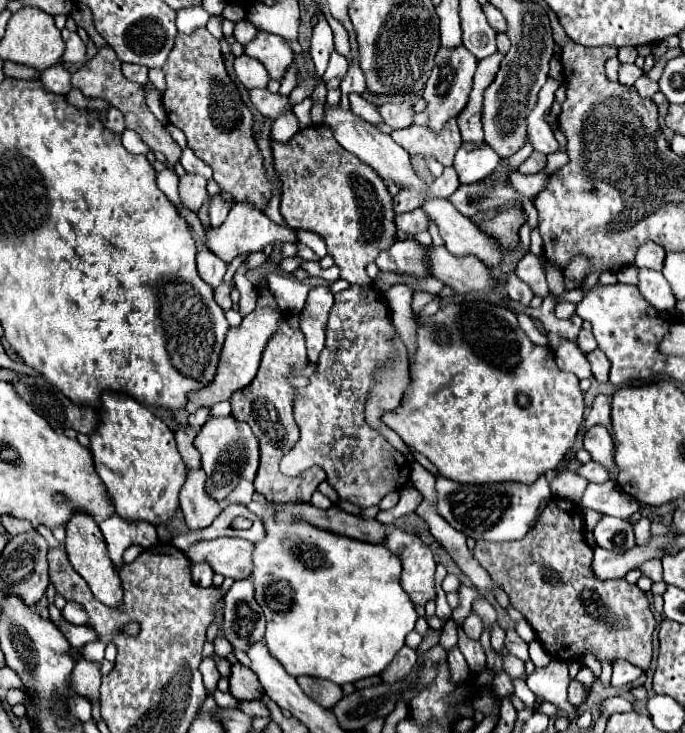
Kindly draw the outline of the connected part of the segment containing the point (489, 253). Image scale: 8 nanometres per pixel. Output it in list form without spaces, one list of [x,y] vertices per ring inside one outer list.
[[[427,197],[421,209],[433,219],[439,227],[439,235],[445,241],[445,247],[455,255],[477,255],[485,265],[497,267],[501,255],[497,245],[487,239],[465,215],[461,215],[449,199]]]

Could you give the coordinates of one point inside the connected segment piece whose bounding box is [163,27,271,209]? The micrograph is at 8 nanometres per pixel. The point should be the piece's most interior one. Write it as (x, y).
(200, 99)

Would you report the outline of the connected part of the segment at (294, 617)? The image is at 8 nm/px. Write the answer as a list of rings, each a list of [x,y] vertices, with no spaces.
[[[251,501],[247,509],[259,515],[267,529],[267,537],[261,543],[255,543],[253,583],[255,599],[267,617],[265,641],[273,657],[277,657],[293,677],[311,675],[335,681],[339,685],[379,675],[405,645],[405,637],[409,631],[413,631],[417,621],[415,607],[399,583],[399,557],[393,555],[385,545],[333,535],[303,521],[273,521],[273,505],[259,505]]]

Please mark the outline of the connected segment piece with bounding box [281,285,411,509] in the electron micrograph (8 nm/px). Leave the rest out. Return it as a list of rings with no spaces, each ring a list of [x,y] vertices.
[[[351,285],[349,289],[335,295],[335,305],[329,313],[327,323],[327,341],[325,349],[319,355],[317,371],[309,377],[309,385],[299,387],[293,399],[293,415],[295,423],[301,429],[301,437],[297,445],[281,459],[281,473],[299,475],[305,469],[317,465],[327,473],[329,485],[339,493],[343,501],[351,501],[359,507],[379,505],[379,501],[403,487],[409,481],[409,463],[407,459],[393,449],[377,431],[373,431],[363,419],[363,403],[367,391],[373,385],[373,369],[383,365],[389,357],[393,357],[393,329],[389,323],[389,309],[385,299],[367,299],[363,289]]]

